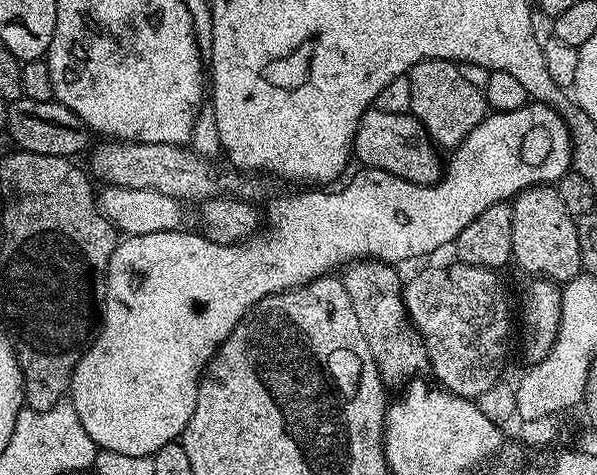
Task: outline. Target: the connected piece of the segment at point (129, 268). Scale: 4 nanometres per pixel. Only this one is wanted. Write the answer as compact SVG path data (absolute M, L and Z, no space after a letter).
M525 103L524 106L522 106L520 109L515 109L509 113L493 112L491 115L485 115L482 119L482 123L478 123L478 127L474 127L474 131L470 131L470 135L466 138L466 140L462 144L456 146L454 152L451 154L451 157L452 166L450 166L449 169L447 166L446 172L443 174L443 176L441 176L440 180L437 181L435 185L415 185L414 183L410 183L406 179L402 179L393 173L387 173L381 169L373 169L368 167L363 171L360 171L364 173L358 174L357 177L354 178L353 181L345 187L345 189L340 189L337 191L337 193L328 193L332 191L325 191L320 187L312 187L307 190L309 193L296 193L293 195L293 197L276 197L272 202L269 203L268 213L266 209L266 225L269 225L272 230L270 230L269 233L264 233L265 231L257 232L251 239L239 245L223 245L222 243L214 243L208 237L205 237L203 232L196 231L196 233L184 233L185 231L181 231L180 229L171 229L170 231L154 231L150 235L125 236L123 240L117 244L114 255L110 255L110 263L108 264L108 277L106 280L104 280L106 283L106 291L104 292L104 308L102 310L100 328L92 344L88 346L88 350L86 350L82 355L82 359L72 369L72 387L70 390L70 400L75 411L78 413L79 419L82 421L82 425L85 427L87 434L90 435L96 444L97 450L104 450L106 452L118 452L121 455L151 457L152 454L157 453L158 450L160 450L162 447L166 447L166 443L170 443L171 441L183 438L184 428L186 428L186 426L188 426L190 423L190 415L194 415L194 403L198 399L198 387L200 386L200 379L204 376L204 371L208 368L209 361L211 361L212 356L216 354L216 350L220 348L221 343L226 338L228 338L230 331L234 331L236 324L238 324L238 322L240 322L244 316L246 316L247 313L250 312L252 308L257 305L257 303L259 303L259 301L266 299L272 293L285 293L285 291L288 289L296 289L299 285L305 285L311 281L317 281L320 277L327 277L333 271L336 271L336 268L339 270L341 267L347 267L351 265L353 261L371 259L374 261L386 261L390 265L399 266L401 264L400 261L412 261L415 259L415 257L428 257L431 255L431 253L436 253L439 251L439 249L446 248L447 245L449 248L449 246L455 242L456 237L458 235L462 235L463 228L472 223L474 219L478 219L478 215L482 215L482 211L486 211L486 207L494 207L495 205L503 205L505 203L511 202L513 198L515 198L516 194L520 193L523 189L533 189L533 187L536 185L551 186L553 183L560 180L560 176L562 176L563 173L569 172L570 166L572 164L572 136L568 134L568 125L564 121L564 118L561 117L560 114L555 113L555 111L552 110L550 106L541 105L539 103Z

